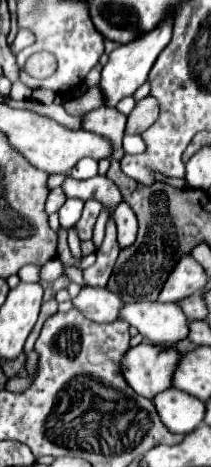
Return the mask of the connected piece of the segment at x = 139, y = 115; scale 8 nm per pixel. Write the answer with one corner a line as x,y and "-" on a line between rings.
144,97
136,103
134,111
128,115
126,133
144,133
158,119
158,101
154,97

